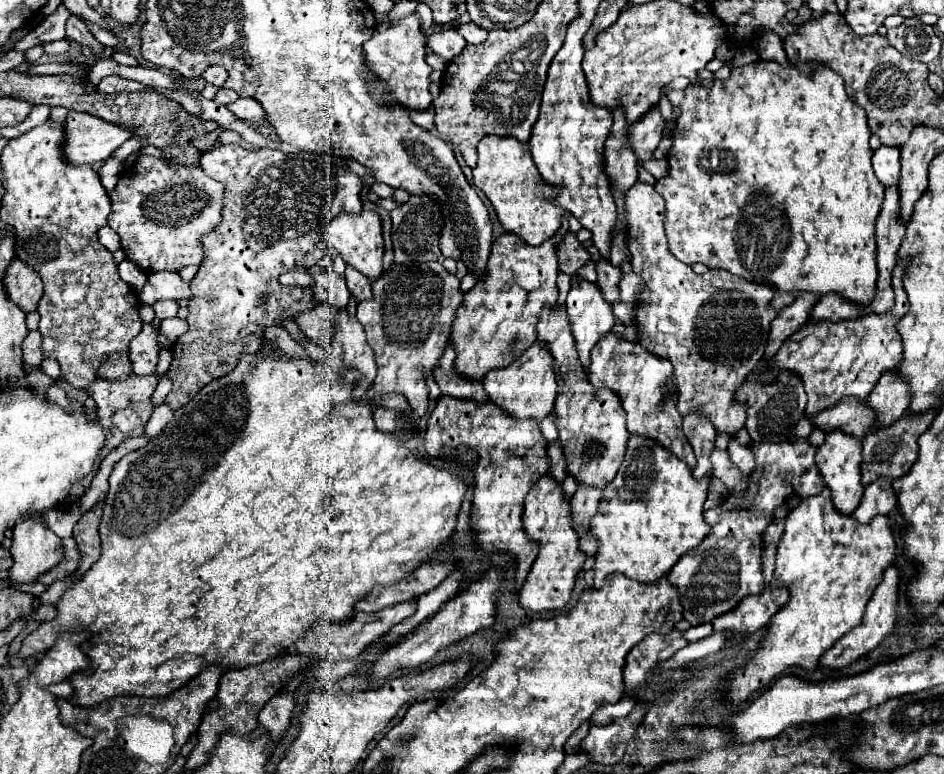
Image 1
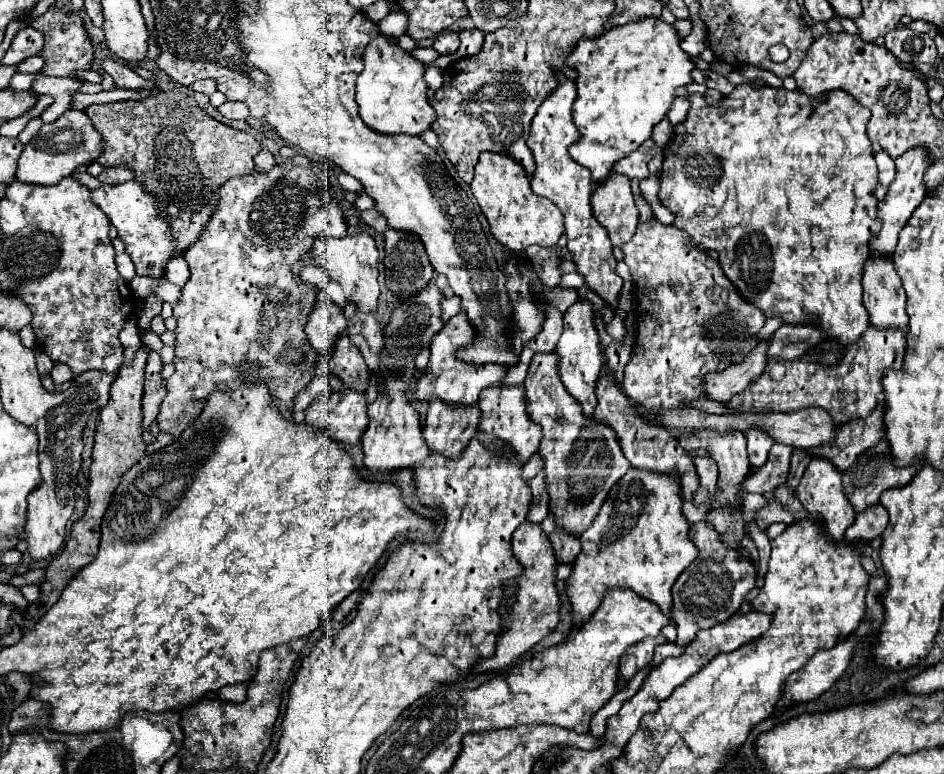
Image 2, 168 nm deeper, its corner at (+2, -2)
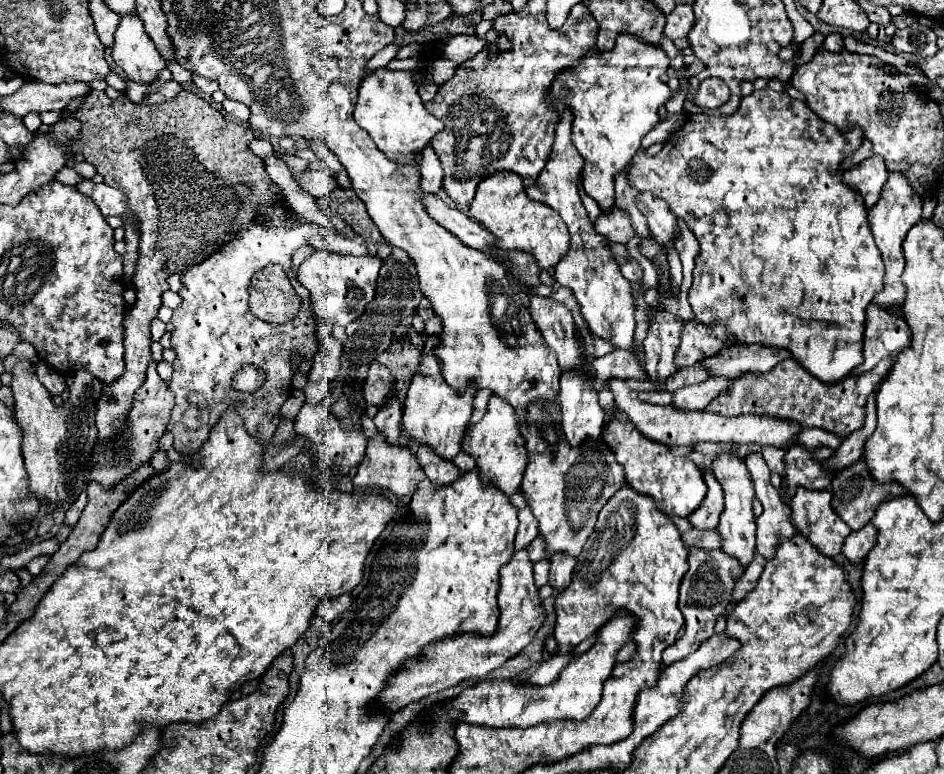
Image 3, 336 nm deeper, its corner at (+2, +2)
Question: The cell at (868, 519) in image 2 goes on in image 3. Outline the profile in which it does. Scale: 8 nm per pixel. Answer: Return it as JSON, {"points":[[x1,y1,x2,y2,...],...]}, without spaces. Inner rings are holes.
{"points":[[866,524,864,528,860,528,860,532,852,532,846,540,844,540,844,550,842,554,852,560,852,562,860,562,876,544,876,526,874,524]]}

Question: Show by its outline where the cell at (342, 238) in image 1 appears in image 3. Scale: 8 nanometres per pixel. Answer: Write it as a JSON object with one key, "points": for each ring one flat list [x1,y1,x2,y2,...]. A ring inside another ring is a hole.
{"points":[[316,250,298,266,298,280,310,292,314,314,328,318,332,324,348,326,372,302,380,266,382,260,372,254,352,256,352,254]]}

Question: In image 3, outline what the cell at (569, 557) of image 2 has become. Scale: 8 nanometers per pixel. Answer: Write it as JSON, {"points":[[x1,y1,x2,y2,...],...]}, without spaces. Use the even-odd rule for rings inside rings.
{"points":[[556,552,556,556,552,556,550,562,552,562,552,566,550,566,550,580,548,580,548,584,558,588,558,590,564,590,570,584,572,570,576,566,576,558,568,556,566,552]]}

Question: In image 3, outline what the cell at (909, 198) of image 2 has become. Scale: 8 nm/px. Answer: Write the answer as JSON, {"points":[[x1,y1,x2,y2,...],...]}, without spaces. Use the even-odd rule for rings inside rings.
{"points":[[892,172,888,176,888,182,884,184,882,192,880,192,880,200,870,208,868,212,868,220,870,220,870,228,876,240,876,246,882,252,882,260,886,264,886,276,884,276,884,288,882,292,876,294,876,304,886,306,886,308,902,308,902,302,906,298,906,288,900,280,900,274,904,270,904,254,902,254,902,240,906,236,906,232,920,220,922,216,922,200,920,196,916,196,916,192,912,192,912,186,908,184,908,180,904,180,904,176,900,176,900,172]]}

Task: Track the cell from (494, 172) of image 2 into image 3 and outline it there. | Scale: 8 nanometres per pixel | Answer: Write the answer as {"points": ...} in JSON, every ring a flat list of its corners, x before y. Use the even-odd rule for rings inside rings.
{"points":[[494,172,480,180,476,188,476,196,470,204,470,216,490,230,498,238,498,246,504,250,526,250,534,254,538,266,542,270,552,268,560,262,562,254,566,254,570,236,566,224,560,220,556,210,532,200,526,194,526,188,514,172]]}

